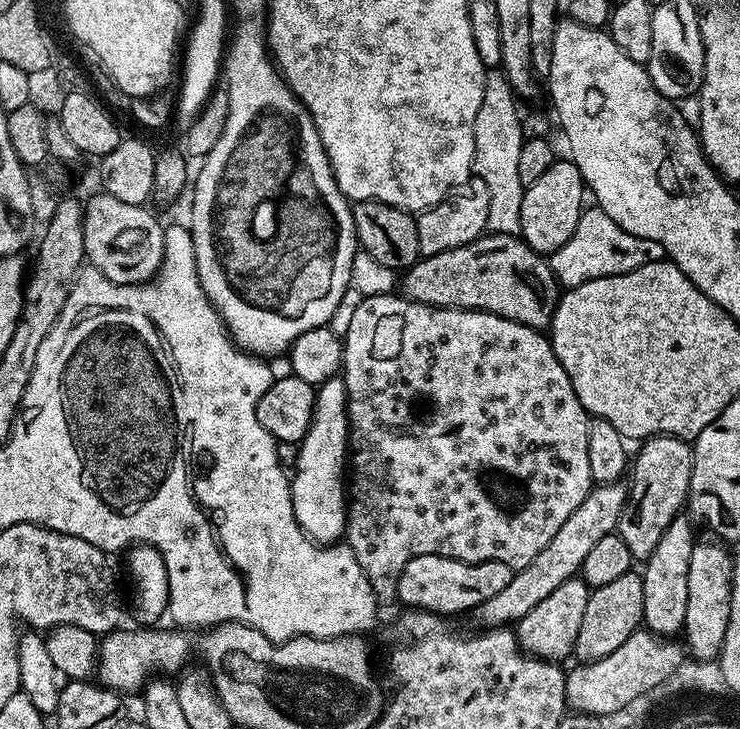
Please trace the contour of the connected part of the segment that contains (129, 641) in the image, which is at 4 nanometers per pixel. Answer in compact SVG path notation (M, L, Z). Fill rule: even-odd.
M136 626L133 632L117 630L99 641L98 680L105 688L121 694L143 689L153 674L179 673L192 656L192 640L187 631L159 632L156 626Z

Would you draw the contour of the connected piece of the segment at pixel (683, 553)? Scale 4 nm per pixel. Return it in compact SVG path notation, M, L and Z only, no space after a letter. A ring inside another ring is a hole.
M681 514L666 526L666 534L654 546L654 554L650 554L642 564L642 606L644 607L643 627L653 636L676 638L683 633L686 618L686 597L688 580L690 579L690 554L694 537L694 525L687 515Z

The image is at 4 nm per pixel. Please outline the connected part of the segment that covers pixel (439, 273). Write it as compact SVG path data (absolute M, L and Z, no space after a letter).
M488 232L466 246L442 250L442 254L421 256L402 276L403 295L420 304L435 308L467 308L473 312L493 312L507 320L517 320L527 328L544 330L551 325L561 287L552 272L552 265L541 253L535 252L520 236Z

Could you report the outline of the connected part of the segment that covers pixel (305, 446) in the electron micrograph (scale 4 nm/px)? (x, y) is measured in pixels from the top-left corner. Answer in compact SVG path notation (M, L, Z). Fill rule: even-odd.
M340 378L327 380L316 388L316 405L308 433L295 449L296 464L290 476L292 505L296 521L311 540L321 546L337 543L345 535L346 453L348 452L348 391Z

